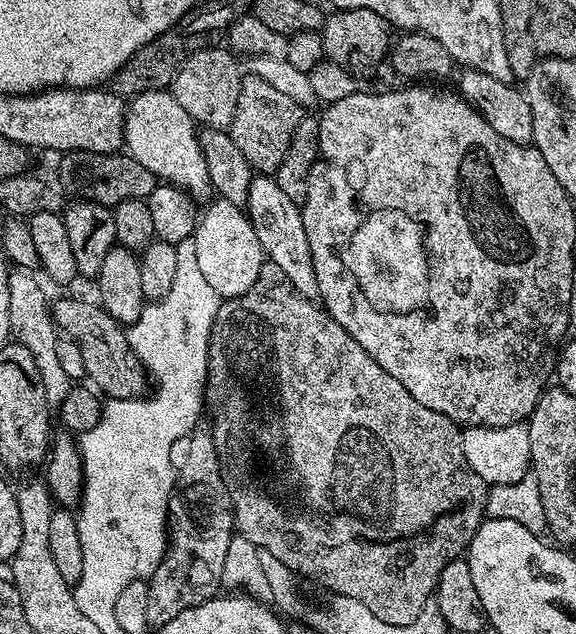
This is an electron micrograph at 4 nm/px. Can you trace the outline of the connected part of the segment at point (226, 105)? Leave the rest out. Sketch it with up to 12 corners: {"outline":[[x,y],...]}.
{"outline":[[230,49],[194,50],[169,93],[200,127],[227,130],[245,74]]}

